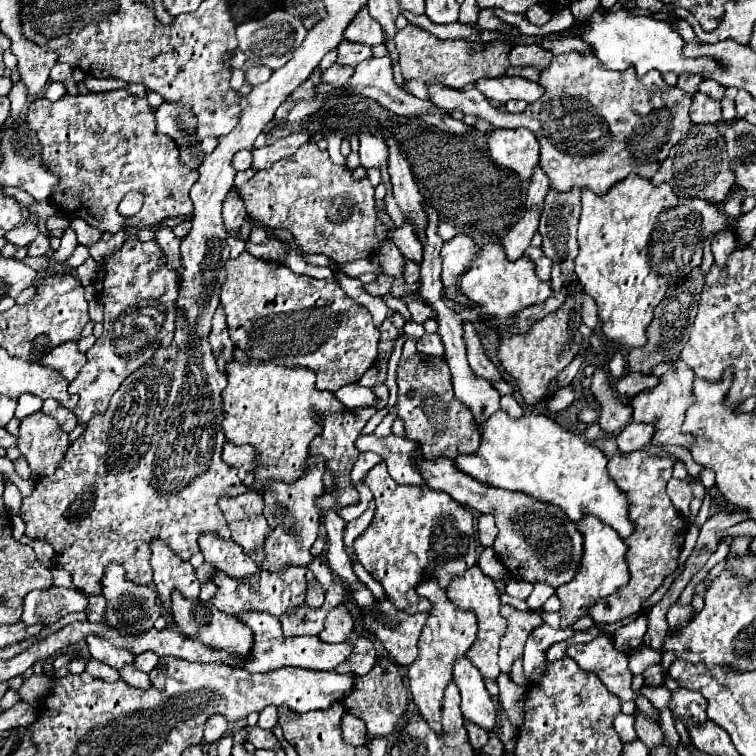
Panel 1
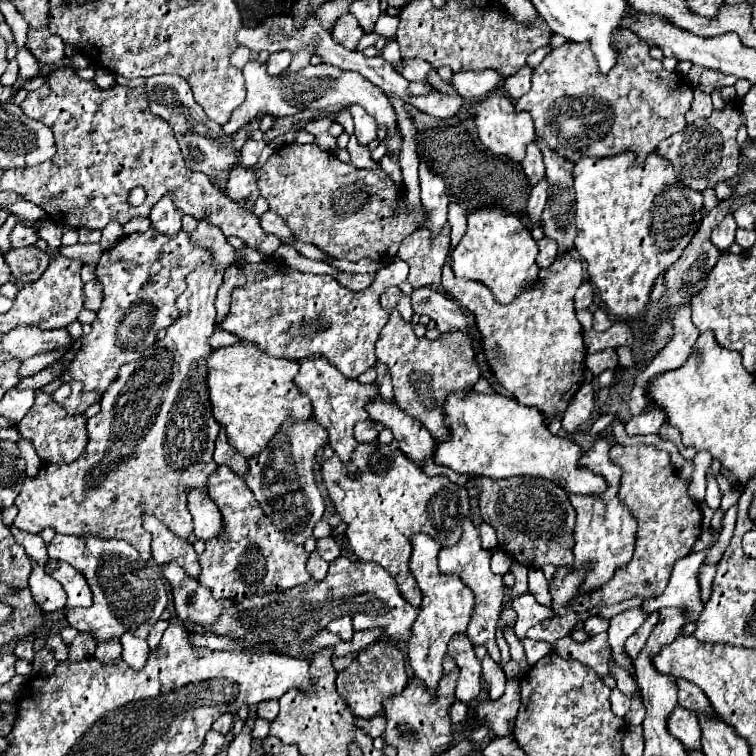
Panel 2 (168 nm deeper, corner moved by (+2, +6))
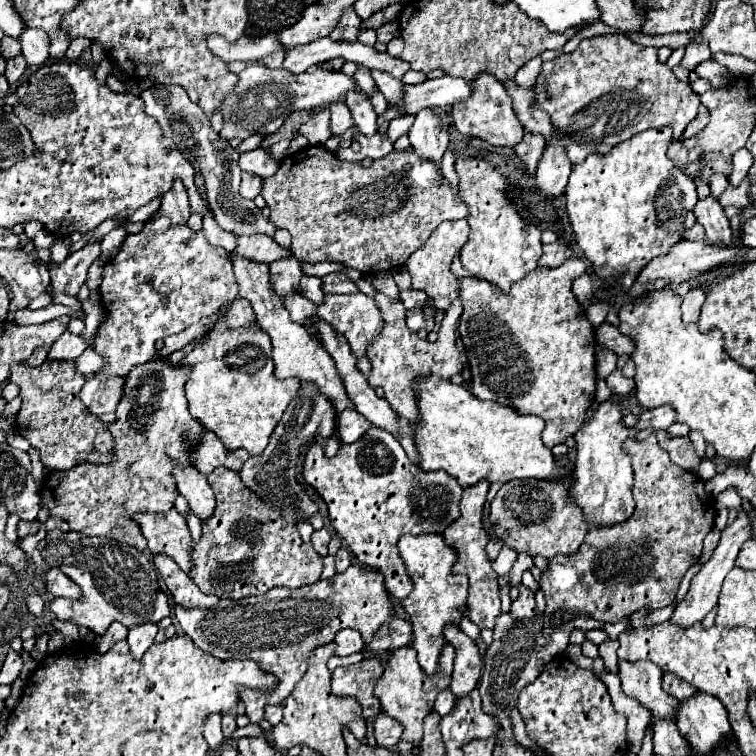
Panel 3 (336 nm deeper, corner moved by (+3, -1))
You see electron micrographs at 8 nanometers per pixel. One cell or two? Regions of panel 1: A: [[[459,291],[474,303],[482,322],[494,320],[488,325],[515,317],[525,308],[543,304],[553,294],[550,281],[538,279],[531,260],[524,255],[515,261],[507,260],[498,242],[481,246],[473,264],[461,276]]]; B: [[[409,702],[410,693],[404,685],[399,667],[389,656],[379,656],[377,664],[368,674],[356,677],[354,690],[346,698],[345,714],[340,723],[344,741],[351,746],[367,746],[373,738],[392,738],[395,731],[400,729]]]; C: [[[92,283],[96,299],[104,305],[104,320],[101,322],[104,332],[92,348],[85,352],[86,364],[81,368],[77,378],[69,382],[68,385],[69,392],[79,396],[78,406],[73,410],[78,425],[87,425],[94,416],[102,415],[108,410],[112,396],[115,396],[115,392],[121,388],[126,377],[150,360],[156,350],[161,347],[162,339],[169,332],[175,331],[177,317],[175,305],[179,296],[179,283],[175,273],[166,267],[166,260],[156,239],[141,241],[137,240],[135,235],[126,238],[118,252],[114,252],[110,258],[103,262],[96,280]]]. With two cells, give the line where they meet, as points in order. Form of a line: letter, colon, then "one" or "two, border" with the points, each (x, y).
A: one
B: two, border (345, 712), (348, 711), (362, 720), (365, 726), (365, 736), (369, 740)
C: one

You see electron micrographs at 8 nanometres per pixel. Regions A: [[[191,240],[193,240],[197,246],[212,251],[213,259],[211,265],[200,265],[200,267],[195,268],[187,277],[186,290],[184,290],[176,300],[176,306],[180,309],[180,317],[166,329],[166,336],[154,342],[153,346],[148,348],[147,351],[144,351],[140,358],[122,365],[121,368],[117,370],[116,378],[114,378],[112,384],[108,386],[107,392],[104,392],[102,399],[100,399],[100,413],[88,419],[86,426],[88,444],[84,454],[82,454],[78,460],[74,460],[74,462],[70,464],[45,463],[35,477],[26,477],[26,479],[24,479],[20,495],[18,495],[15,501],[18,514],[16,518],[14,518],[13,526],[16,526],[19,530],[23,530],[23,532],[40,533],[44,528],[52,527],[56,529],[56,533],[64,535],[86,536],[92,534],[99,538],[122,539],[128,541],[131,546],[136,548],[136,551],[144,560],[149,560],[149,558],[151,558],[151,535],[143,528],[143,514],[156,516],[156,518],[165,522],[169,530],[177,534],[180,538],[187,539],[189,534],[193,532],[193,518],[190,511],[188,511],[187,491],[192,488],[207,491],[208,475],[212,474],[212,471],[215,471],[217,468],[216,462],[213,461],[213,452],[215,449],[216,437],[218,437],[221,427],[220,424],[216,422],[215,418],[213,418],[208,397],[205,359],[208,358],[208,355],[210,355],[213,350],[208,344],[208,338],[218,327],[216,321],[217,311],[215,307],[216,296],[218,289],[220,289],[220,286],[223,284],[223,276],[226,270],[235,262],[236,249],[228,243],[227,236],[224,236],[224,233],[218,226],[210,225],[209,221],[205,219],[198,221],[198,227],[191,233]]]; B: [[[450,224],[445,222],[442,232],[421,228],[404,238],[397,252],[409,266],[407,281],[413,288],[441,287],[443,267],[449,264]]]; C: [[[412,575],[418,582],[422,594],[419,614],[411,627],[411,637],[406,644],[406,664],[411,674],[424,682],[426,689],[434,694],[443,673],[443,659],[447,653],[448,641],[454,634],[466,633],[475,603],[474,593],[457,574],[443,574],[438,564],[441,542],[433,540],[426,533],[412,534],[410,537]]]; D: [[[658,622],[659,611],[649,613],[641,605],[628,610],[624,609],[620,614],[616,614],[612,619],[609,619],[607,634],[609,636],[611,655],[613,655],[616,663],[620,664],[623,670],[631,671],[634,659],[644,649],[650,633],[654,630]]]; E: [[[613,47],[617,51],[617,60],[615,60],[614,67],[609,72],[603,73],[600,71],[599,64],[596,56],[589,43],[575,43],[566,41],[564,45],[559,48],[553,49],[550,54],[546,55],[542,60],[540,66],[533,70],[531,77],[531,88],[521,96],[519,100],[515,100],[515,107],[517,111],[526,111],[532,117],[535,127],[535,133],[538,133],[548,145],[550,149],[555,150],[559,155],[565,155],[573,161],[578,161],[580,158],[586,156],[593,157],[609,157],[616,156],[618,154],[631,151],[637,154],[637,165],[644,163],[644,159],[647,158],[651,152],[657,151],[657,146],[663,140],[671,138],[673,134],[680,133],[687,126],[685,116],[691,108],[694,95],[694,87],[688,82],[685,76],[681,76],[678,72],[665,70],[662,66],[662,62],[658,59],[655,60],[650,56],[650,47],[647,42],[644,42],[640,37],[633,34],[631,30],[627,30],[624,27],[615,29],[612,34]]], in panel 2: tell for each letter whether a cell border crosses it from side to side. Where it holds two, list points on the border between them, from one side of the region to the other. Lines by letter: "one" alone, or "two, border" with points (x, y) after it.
A: one
B: one
C: one
D: two, border (649, 613), (640, 627), (624, 643), (623, 648), (632, 661)
E: one

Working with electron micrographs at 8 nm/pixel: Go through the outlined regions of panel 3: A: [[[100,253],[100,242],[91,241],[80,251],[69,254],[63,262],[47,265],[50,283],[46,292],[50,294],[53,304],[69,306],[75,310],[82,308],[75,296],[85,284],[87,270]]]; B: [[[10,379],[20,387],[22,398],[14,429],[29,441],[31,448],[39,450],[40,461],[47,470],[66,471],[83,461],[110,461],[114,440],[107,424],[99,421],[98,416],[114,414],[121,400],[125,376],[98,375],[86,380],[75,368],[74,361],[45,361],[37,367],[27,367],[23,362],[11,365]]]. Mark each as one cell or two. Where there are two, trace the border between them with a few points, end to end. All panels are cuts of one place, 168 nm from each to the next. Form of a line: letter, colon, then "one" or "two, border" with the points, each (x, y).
A: two, border (50, 282), (54, 292), (64, 292), (74, 297)
B: two, border (85, 379), (79, 389), (78, 396), (81, 403), (97, 416)

